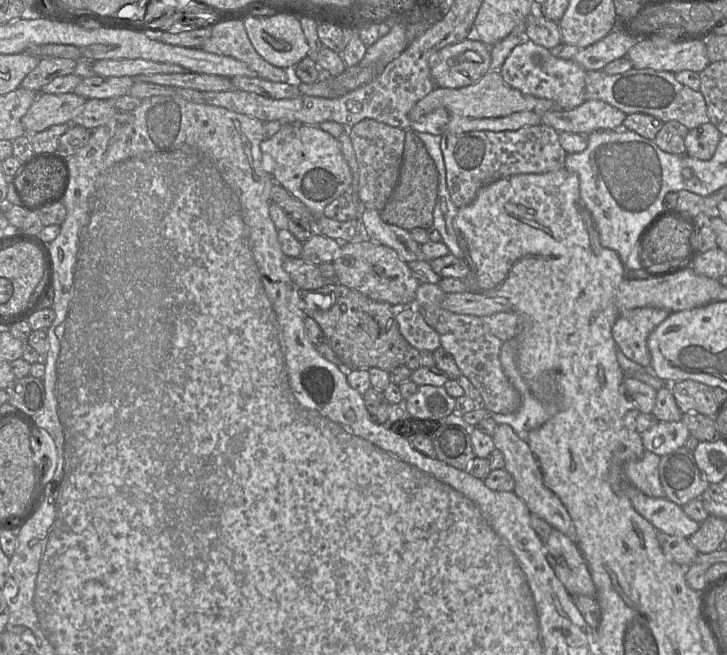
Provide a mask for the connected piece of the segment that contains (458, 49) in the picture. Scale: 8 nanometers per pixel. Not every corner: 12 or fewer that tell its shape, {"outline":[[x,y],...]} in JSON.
{"outline":[[468,39],[429,60],[436,87],[476,83],[490,47]]}

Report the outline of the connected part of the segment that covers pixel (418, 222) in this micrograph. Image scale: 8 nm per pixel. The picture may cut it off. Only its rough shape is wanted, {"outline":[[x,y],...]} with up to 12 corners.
{"outline":[[407,130],[399,180],[380,211],[407,231],[433,227],[438,170]]}

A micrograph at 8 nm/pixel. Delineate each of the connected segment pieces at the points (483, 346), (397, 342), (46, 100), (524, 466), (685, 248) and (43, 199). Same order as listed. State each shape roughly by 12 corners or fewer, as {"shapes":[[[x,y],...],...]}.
{"shapes":[[[420,283],[414,307],[483,398],[511,414],[521,396],[500,363],[502,342],[482,317],[441,307]],[[341,284],[300,289],[345,370],[404,365],[397,307]],[[40,93],[22,118],[26,134],[71,124],[86,100]],[[507,424],[492,439],[515,495],[577,544],[575,525],[545,486],[526,439]],[[662,218],[640,240],[651,275],[676,268],[691,248],[692,227]],[[40,156],[15,181],[29,205],[69,185],[67,160]]]}

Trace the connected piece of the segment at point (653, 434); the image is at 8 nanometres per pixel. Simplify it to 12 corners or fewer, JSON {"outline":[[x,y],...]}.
{"outline":[[682,420],[658,422],[641,433],[645,450],[659,457],[683,447]]}

